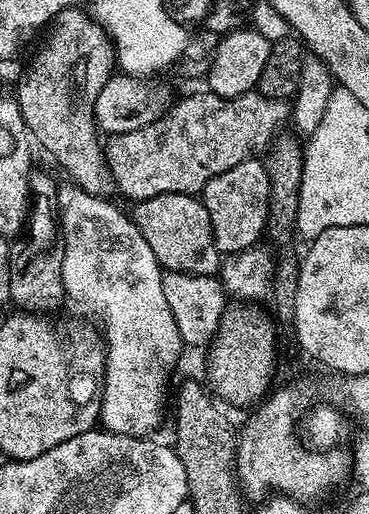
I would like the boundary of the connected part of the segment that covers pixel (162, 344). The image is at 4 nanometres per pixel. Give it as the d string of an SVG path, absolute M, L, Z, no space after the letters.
M64 183L59 186L54 198L54 205L58 210L58 233L62 238L64 247L62 279L66 283L66 293L69 298L81 297L82 300L88 301L89 307L97 309L97 311L100 312L101 319L104 320L104 325L102 324L102 336L106 342L106 356L104 358L104 375L100 395L99 424L110 433L130 435L131 437L148 437L149 435L155 434L152 432L160 425L160 416L164 413L164 388L168 385L168 372L171 371L172 364L180 357L182 342L180 332L178 331L178 323L174 321L174 315L170 311L170 303L166 303L166 291L162 287L164 273L161 270L158 259L154 259L154 251L150 251L150 243L146 243L146 239L142 239L142 231L138 231L138 227L133 223L131 216L129 216L125 210L123 213L118 206L111 205L112 203L111 200L95 197L86 191L77 189L76 186L71 183Z

